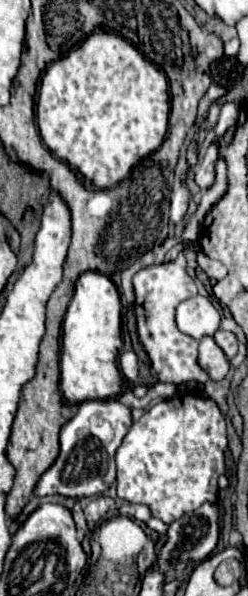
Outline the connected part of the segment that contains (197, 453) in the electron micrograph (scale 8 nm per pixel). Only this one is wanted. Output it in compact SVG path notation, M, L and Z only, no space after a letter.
M181 395L165 399L151 407L139 421L135 421L115 453L117 461L117 497L129 503L143 503L151 509L153 517L173 523L189 511L199 509L203 503L217 501L217 479L226 472L225 417L209 397Z

